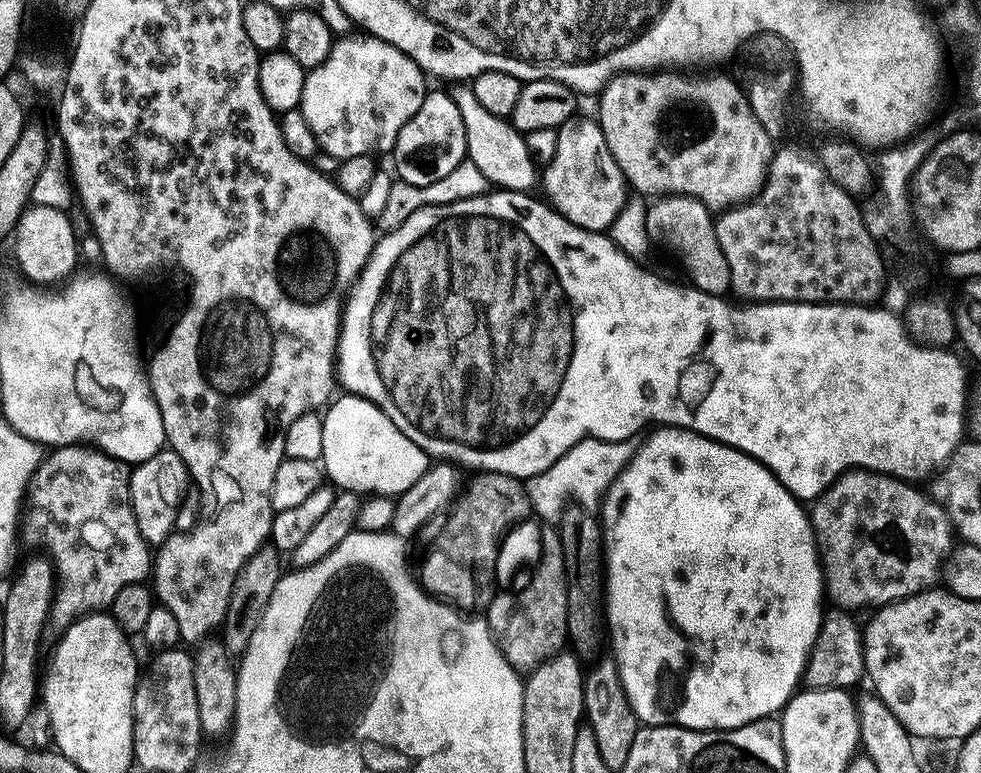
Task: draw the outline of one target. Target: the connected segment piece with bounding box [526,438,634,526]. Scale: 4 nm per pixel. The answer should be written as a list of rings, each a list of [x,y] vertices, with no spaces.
[[[595,438],[577,440],[576,445],[566,454],[555,457],[546,470],[542,470],[537,476],[527,477],[526,487],[528,489],[528,500],[532,504],[532,512],[535,515],[540,515],[545,520],[543,523],[548,526],[559,525],[564,515],[568,513],[568,509],[573,506],[583,508],[589,514],[595,513],[595,508],[597,511],[601,507],[608,485],[632,459],[634,448],[633,445],[630,445],[631,443],[628,442],[609,442]]]

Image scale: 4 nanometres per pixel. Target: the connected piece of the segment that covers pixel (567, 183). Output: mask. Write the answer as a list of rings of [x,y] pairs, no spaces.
[[[580,119],[567,120],[558,130],[558,150],[554,150],[554,158],[542,172],[545,192],[543,195],[558,214],[562,214],[574,226],[578,226],[581,232],[607,233],[626,203],[626,195],[624,196],[626,181],[624,175],[620,173],[618,162],[612,156],[612,151],[599,123],[595,119]]]

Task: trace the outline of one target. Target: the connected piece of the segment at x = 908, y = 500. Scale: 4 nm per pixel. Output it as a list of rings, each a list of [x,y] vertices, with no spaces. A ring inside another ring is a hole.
[[[854,468],[840,473],[840,477],[829,488],[817,496],[810,504],[810,519],[812,522],[812,535],[816,537],[816,550],[820,558],[820,567],[823,569],[822,579],[827,599],[832,599],[837,609],[853,610],[852,608],[864,608],[867,604],[879,606],[888,604],[892,600],[901,600],[907,596],[913,596],[916,592],[922,592],[925,588],[935,585],[942,572],[942,563],[946,553],[954,544],[954,529],[948,523],[948,516],[944,513],[944,507],[936,503],[931,495],[919,492],[916,484],[899,479],[894,476],[885,476],[882,472],[869,472],[867,468]]]

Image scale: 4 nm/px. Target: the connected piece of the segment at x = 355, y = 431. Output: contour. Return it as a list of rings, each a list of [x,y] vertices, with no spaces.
[[[337,395],[322,416],[320,460],[327,479],[329,476],[331,483],[345,492],[399,498],[429,469],[430,458],[376,404],[363,396],[343,395]]]

